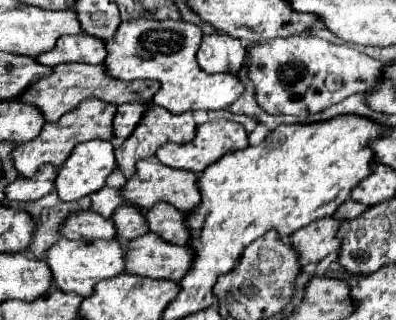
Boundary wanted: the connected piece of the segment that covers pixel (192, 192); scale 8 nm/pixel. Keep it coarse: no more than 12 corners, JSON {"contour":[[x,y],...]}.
{"contour":[[154,157],[136,163],[122,199],[142,211],[164,201],[186,213],[198,205],[196,173]]}

